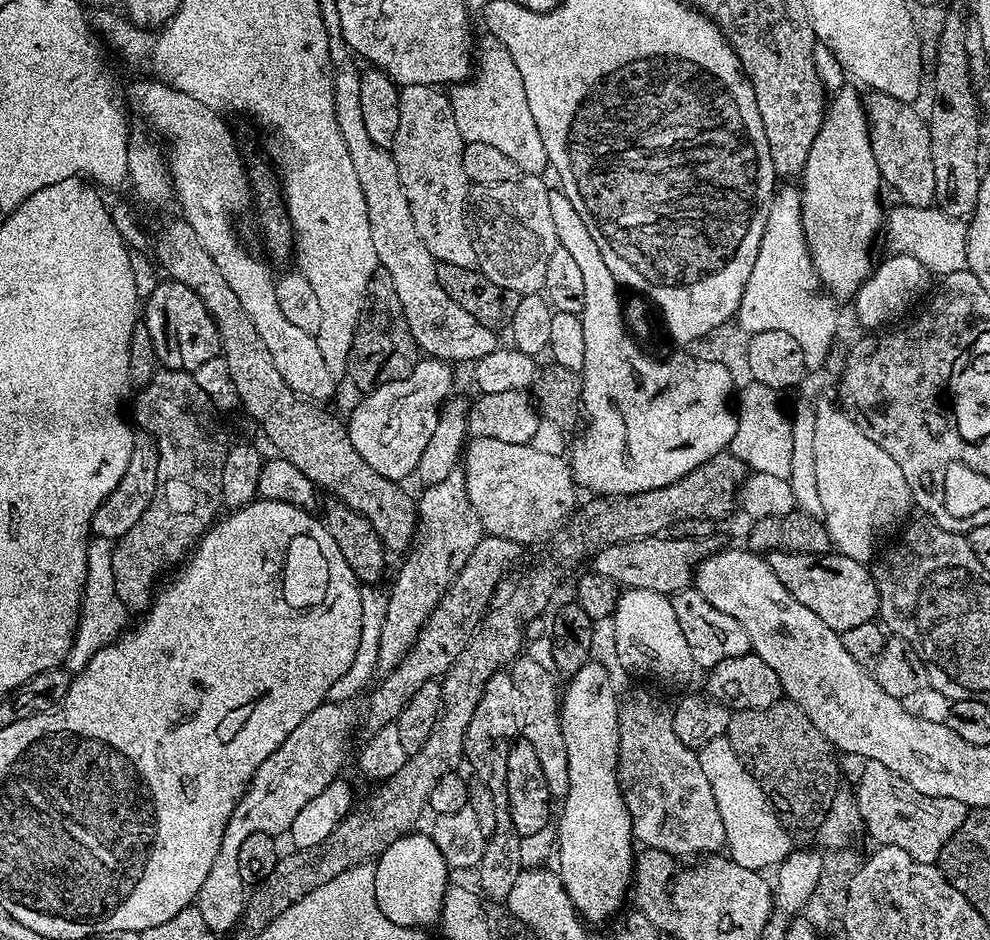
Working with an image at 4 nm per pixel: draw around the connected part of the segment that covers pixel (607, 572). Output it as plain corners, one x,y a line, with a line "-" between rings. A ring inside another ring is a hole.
663,535
645,536
639,540
628,540
624,544
606,546
594,557
594,571
600,576
615,582
624,588
637,588
638,590
654,590
658,594
671,597
672,593
680,592
693,583
694,573
705,556
711,556
717,551
717,541
712,538
683,538
684,540
664,540

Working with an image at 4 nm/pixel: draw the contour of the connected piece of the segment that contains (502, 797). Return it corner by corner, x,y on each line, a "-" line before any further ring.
501,670
492,675
490,682
486,682
486,688
482,690
482,698
478,702
478,710
474,710
474,718
470,718
470,726
466,726
464,760
476,771
475,779
490,790
494,798
494,808
500,808
500,804
508,804
506,758
522,724
521,717
518,715
521,704
520,695
512,681
511,671

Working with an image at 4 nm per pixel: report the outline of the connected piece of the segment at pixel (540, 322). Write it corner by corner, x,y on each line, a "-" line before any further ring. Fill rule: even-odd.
557,246
554,254
550,254
550,262
546,265
543,295
521,296
518,310
514,310
514,318
510,325
510,331
512,331
511,347
533,358
540,358
542,354
544,356
548,350
550,322
554,309
579,316
581,310
586,306
586,290
582,287
582,269
574,262
570,250
-
543,295
548,296
552,306
543,300
545,298

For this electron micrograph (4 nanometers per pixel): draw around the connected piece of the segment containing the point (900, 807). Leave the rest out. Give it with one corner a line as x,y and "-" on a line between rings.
869,760
863,767
854,787
863,831
868,831
877,840
877,845
898,846
898,850
906,850
906,854
918,862
936,864
942,846
946,846
954,830
966,822
969,808
958,802
958,798
934,798
918,794
910,782
902,782
902,778
886,770
882,762

